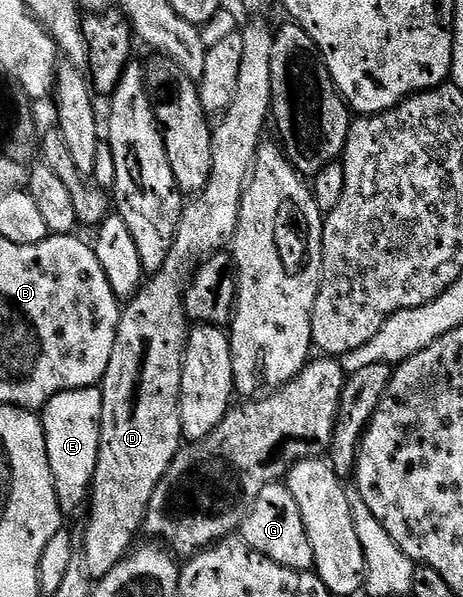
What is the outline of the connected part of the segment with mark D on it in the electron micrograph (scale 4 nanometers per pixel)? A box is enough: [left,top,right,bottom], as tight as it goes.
[82,18,275,578]

